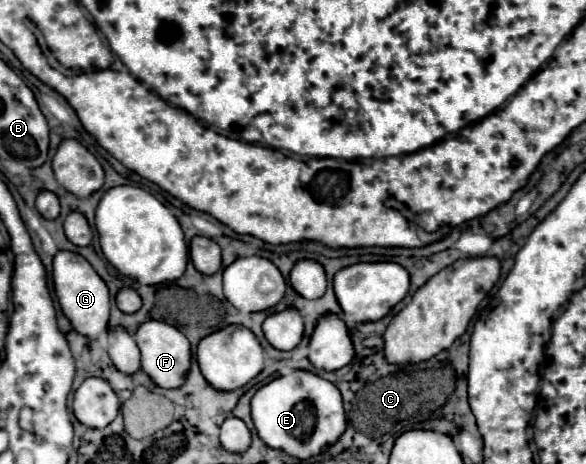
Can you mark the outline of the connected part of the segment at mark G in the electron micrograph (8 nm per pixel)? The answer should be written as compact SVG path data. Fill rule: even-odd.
M67 250L57 252L53 258L53 284L55 284L55 294L61 304L61 310L69 318L77 334L95 340L103 332L107 332L109 290L105 282L101 280L101 276L91 268L91 264L83 256L75 252L67 252Z

